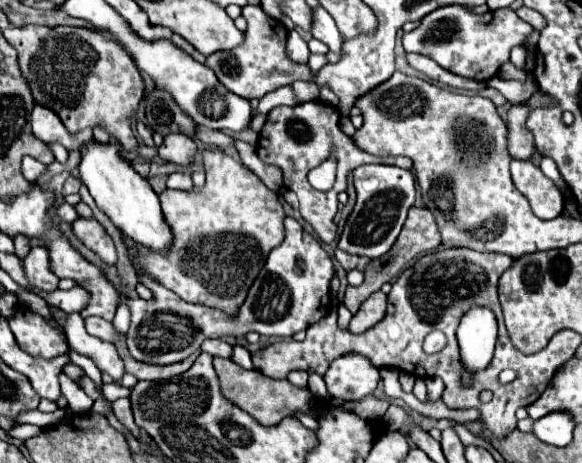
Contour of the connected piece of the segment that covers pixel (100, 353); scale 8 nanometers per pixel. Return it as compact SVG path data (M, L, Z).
M69 313L67 315L65 333L67 333L67 341L69 341L71 349L75 349L77 353L93 359L93 363L101 371L107 371L115 381L119 381L123 377L125 369L123 369L123 361L117 355L115 345L107 343L107 341L101 341L97 337L91 337L85 331L83 317L79 313Z

